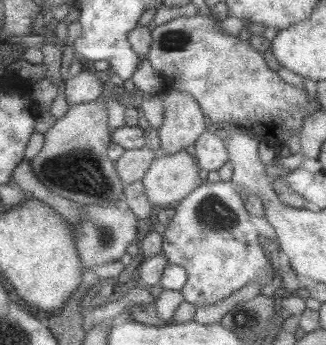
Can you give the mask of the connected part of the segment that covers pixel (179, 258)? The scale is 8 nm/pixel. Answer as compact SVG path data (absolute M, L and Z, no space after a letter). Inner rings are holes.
M219 181L198 186L198 189L174 206L176 213L162 235L162 253L166 255L168 264L180 265L186 269L187 281L181 293L185 302L196 308L217 304L250 282L262 282L268 289L270 282L278 277L266 253L262 253L259 233L251 222L252 216L244 211L244 197L248 194L247 190L232 181Z

